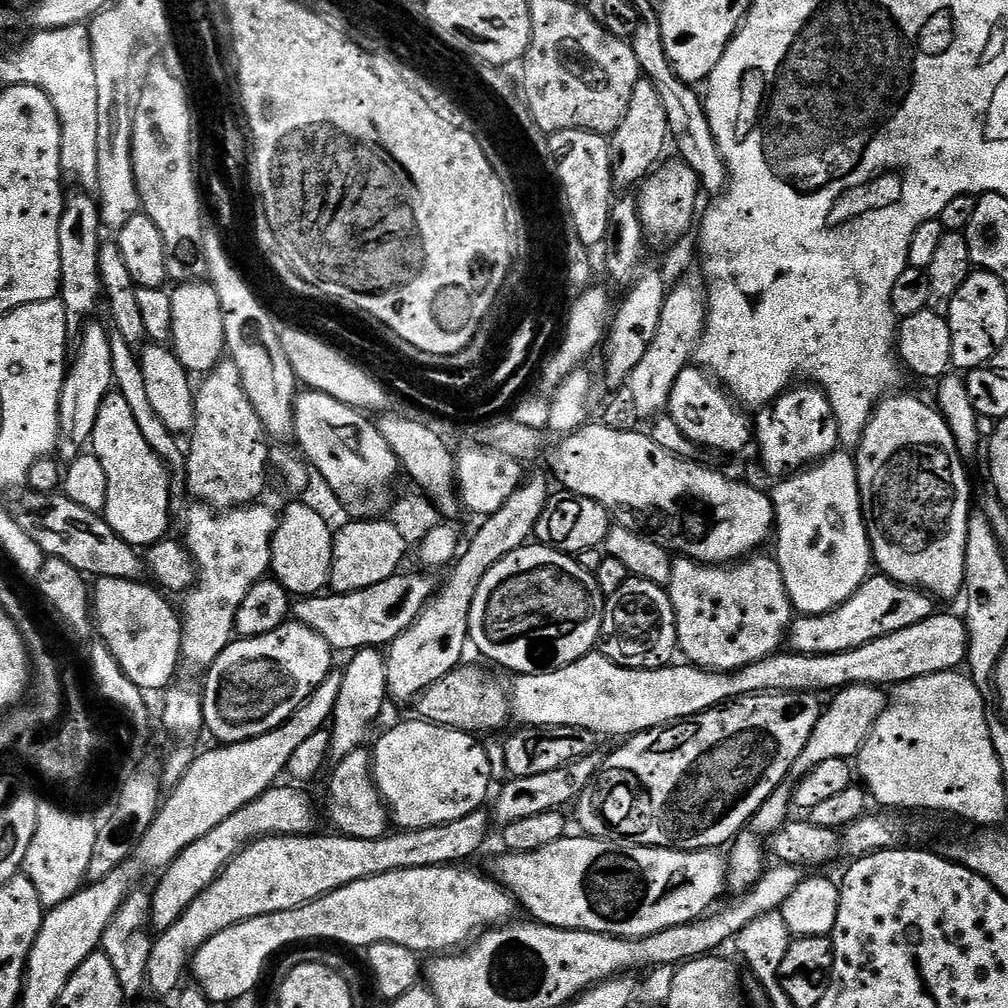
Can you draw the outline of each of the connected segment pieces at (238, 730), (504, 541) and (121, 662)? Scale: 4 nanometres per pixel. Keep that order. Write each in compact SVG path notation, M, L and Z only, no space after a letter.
M289 622L261 636L233 639L207 669L202 687L204 728L220 744L237 744L280 727L333 671L334 650L305 624Z
M542 477L525 479L520 489L510 494L503 506L481 523L484 525L473 534L472 541L469 544L467 541L451 569L453 572L449 574L448 581L429 600L424 613L402 635L387 645L386 678L388 694L393 701L415 701L422 692L455 670L464 660L464 647L467 649L470 644L470 606L474 602L478 586L482 586L482 578L494 565L502 562L506 554L524 547L535 537L538 518L548 505L549 495L550 489Z
M118 578L97 579L94 584L94 618L98 623L98 634L106 642L108 649L118 658L118 666L145 693L159 693L173 683L176 667L181 667L180 643L182 642L181 617L168 605L169 597L155 587L147 588L140 580L119 580Z

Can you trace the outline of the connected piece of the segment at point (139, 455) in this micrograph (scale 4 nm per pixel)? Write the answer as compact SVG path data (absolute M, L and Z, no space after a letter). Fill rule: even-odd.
M120 391L108 392L98 410L98 419L94 424L94 434L90 441L93 456L99 459L107 480L106 506L103 517L116 534L128 545L134 545L138 550L152 547L169 535L172 515L169 506L169 472L165 463L148 444L140 432L130 405Z

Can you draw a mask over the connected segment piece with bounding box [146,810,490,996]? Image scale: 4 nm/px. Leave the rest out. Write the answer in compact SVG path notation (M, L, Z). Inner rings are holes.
M481 810L478 812L471 812L466 814L466 818L458 818L458 822L450 822L449 824L443 824L442 826L430 826L429 828L410 828L407 830L392 830L389 831L388 835L382 838L374 838L373 840L367 840L366 838L354 838L353 836L341 836L339 834L331 834L332 836L320 836L321 834L309 834L306 836L262 836L259 840L256 840L253 844L248 844L230 861L227 866L224 867L224 871L221 872L220 877L211 884L202 894L198 894L198 898L194 898L194 902L190 902L190 906L184 913L178 918L178 922L174 922L174 926L170 926L165 932L159 933L153 939L152 949L150 950L150 962L146 962L146 974L148 975L147 987L152 988L152 992L156 996L168 996L172 991L175 993L177 989L181 987L180 979L183 978L184 972L186 976L186 969L189 967L190 961L193 956L196 955L196 951L202 947L206 942L210 942L210 938L214 934L218 934L222 930L226 930L230 926L235 924L241 924L244 920L250 918L258 918L259 916L265 916L266 914L274 914L275 912L289 912L292 908L297 908L303 904L309 904L312 900L317 900L320 896L330 894L334 890L338 890L342 886L346 886L350 882L358 882L362 878L370 878L371 876L377 876L378 874L390 874L391 872L397 872L398 870L418 870L419 868L442 868L445 866L456 866L461 862L468 862L472 855L483 846L488 840L488 820L490 824L490 816L487 811Z

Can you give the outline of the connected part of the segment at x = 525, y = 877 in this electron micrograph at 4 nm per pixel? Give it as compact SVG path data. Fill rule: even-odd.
M565 834L560 840L550 842L533 852L511 852L503 854L496 860L495 879L499 880L512 893L517 905L529 912L531 919L537 924L545 924L548 928L566 928L570 932L601 932L607 936L623 936L625 940L640 940L643 936L653 936L667 928L688 924L691 920L698 920L717 903L723 892L726 892L728 882L728 865L725 857L716 850L701 850L699 852L683 852L680 848L651 848L645 844L638 844L627 838L605 838L589 836L587 834Z

